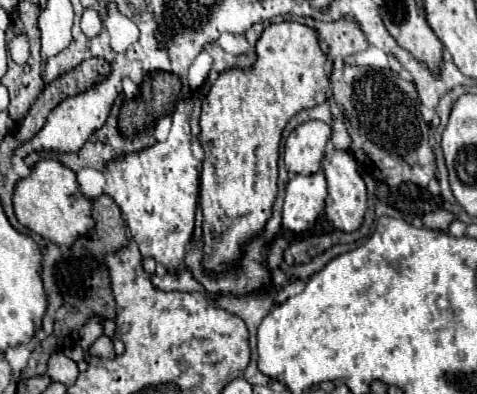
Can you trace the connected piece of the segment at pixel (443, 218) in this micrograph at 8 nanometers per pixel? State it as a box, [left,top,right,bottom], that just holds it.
[422,210,454,230]

